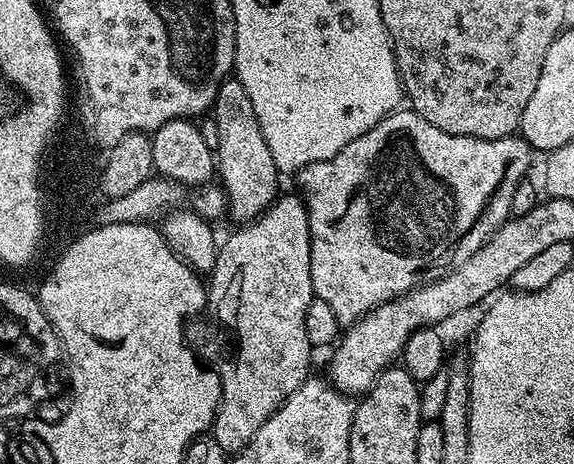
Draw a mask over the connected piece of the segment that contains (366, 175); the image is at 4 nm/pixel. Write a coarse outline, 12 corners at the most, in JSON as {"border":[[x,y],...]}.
{"border":[[393,110],[295,175],[313,295],[347,328],[459,245],[493,142]]}

